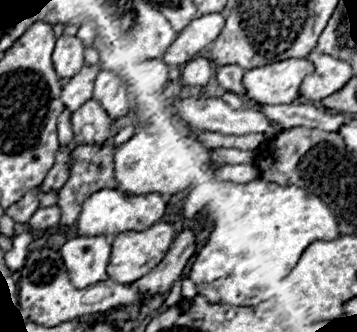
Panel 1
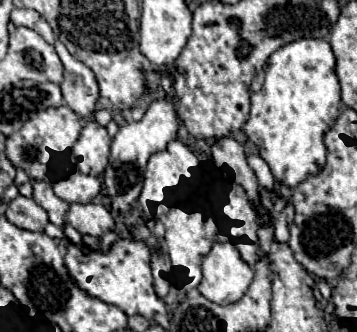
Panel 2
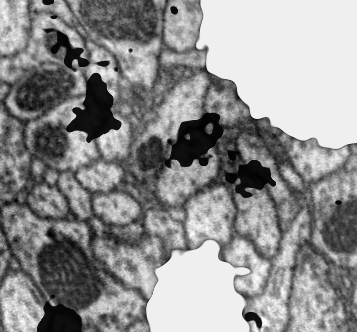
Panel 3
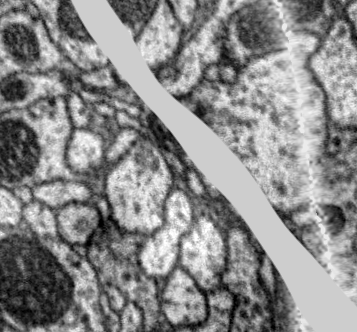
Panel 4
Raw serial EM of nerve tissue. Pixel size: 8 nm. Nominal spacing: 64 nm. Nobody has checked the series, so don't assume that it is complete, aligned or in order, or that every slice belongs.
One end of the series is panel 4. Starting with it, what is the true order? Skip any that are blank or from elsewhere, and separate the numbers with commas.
4, 1, 3, 2

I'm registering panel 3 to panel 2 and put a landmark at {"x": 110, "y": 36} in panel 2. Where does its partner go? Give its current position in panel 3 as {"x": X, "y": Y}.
{"x": 134, "y": 22}

